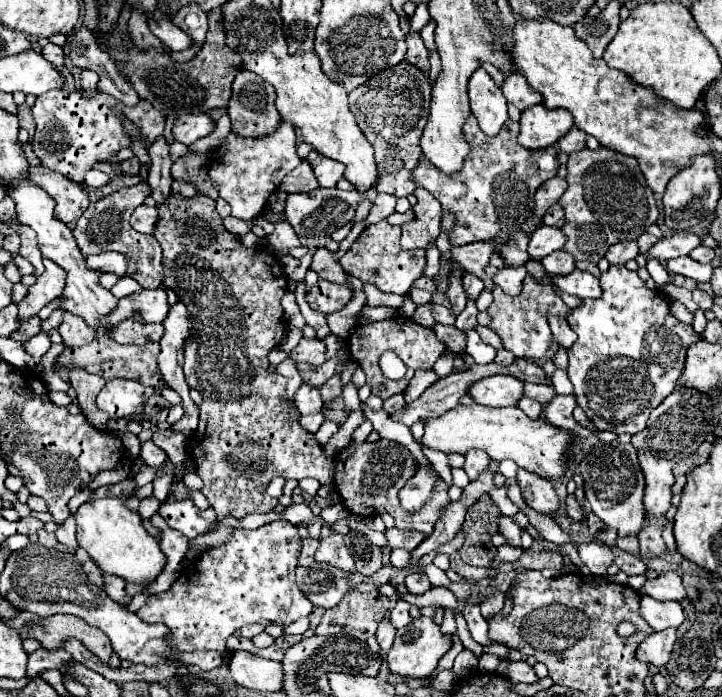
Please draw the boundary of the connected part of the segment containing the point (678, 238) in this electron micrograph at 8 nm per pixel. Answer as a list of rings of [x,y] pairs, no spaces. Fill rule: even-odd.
[[[676,232],[670,238],[660,238],[656,246],[646,254],[646,258],[658,258],[658,260],[672,260],[678,256],[690,254],[696,246],[702,244],[702,236],[696,232]]]

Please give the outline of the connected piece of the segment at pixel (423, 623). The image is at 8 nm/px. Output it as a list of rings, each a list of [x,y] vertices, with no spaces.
[[[412,618],[410,626],[404,626],[402,630],[396,630],[396,638],[394,644],[386,656],[388,660],[388,668],[394,674],[400,676],[408,676],[408,678],[424,678],[428,676],[436,666],[438,660],[452,648],[452,638],[444,636],[440,632],[440,626],[434,624],[432,618]]]

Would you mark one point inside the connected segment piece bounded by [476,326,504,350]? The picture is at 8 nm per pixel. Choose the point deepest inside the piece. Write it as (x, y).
(488, 336)

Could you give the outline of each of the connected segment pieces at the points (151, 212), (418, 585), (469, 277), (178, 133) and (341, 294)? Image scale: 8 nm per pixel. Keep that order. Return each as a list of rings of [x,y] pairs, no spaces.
[[[142,204],[132,214],[132,228],[138,232],[152,234],[156,222],[158,222],[158,208],[150,208],[150,206]]]
[[[410,572],[406,576],[406,586],[412,594],[424,594],[426,590],[430,590],[430,580],[424,572]]]
[[[464,274],[464,278],[462,278],[462,286],[464,286],[464,292],[466,292],[466,296],[468,298],[474,298],[474,302],[476,302],[476,298],[480,296],[480,292],[484,290],[484,282],[480,280],[480,278],[476,278],[474,274]]]
[[[186,114],[186,116],[178,116],[174,120],[172,126],[172,134],[178,142],[190,146],[192,142],[196,142],[198,138],[208,136],[214,130],[214,122],[208,114]]]
[[[318,280],[316,286],[306,294],[306,302],[310,304],[312,310],[320,314],[332,314],[342,310],[350,298],[352,298],[352,286],[350,284],[336,284],[336,282],[326,282]]]

